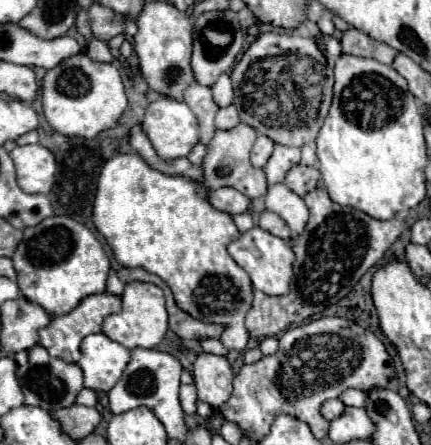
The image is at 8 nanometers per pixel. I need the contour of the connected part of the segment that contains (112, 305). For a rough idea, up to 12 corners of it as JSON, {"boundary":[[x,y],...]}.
{"boundary":[[87,296],[39,330],[55,358],[77,362],[87,334],[121,310],[121,296]]}

